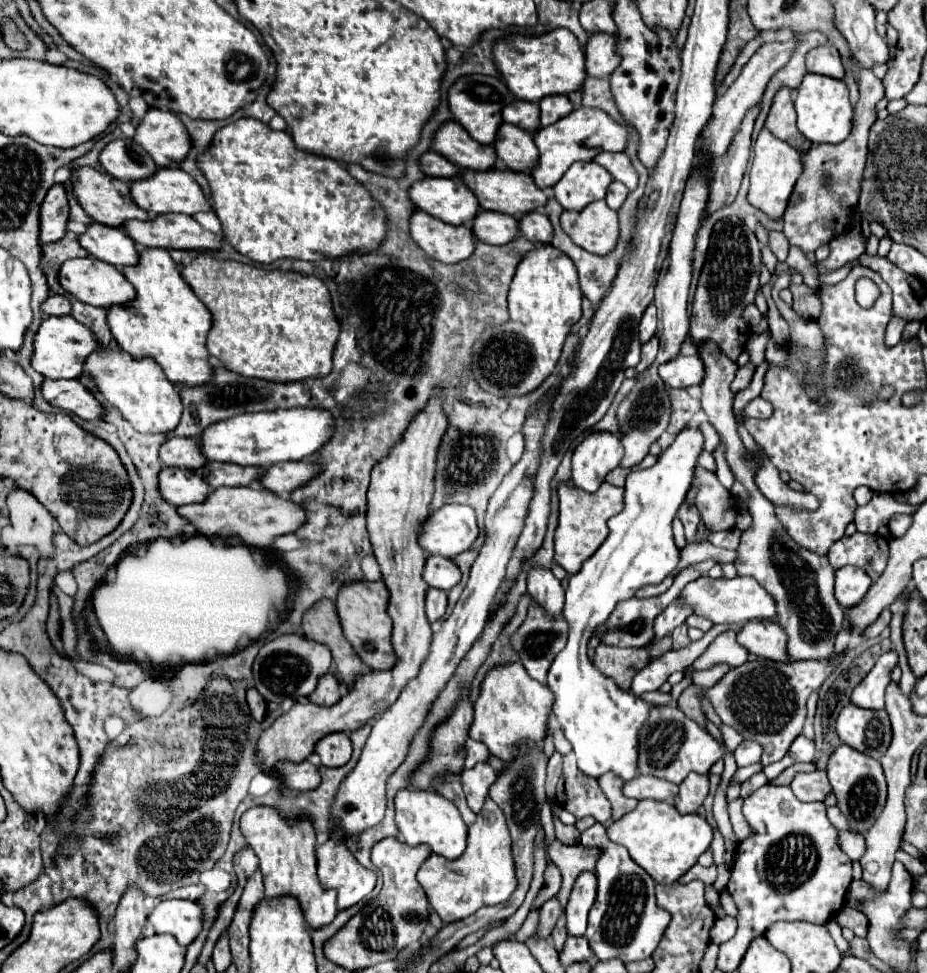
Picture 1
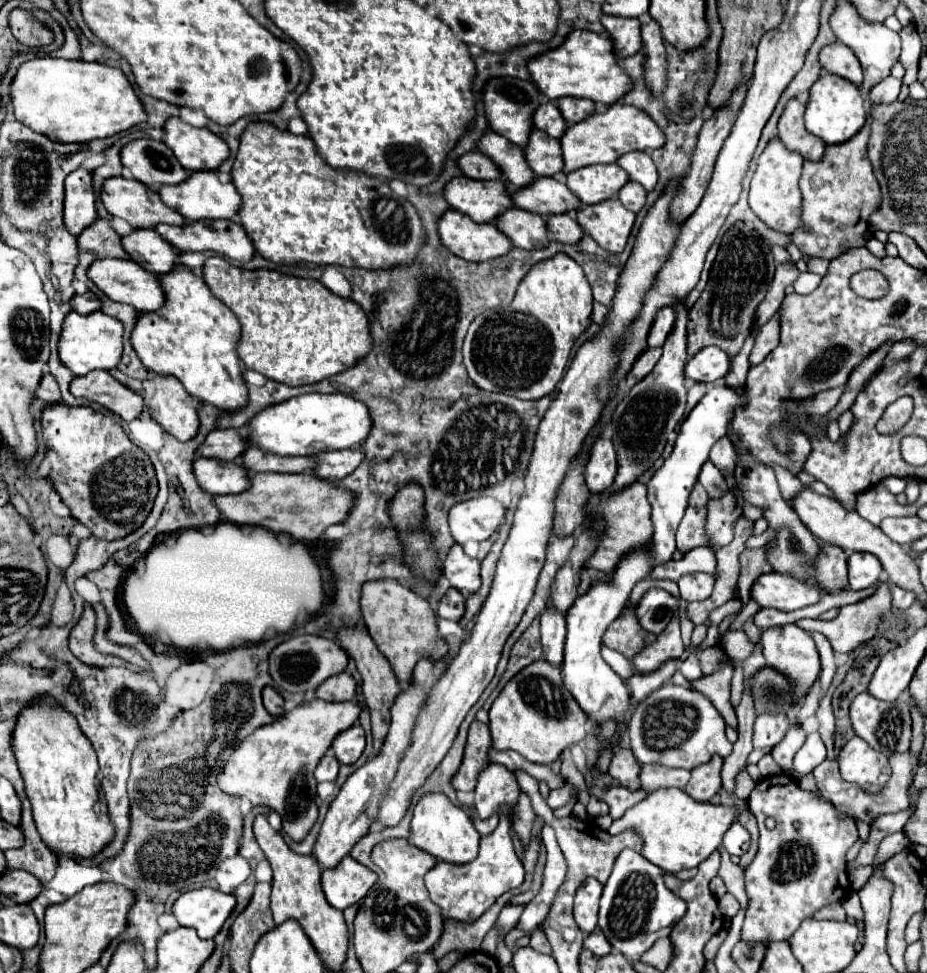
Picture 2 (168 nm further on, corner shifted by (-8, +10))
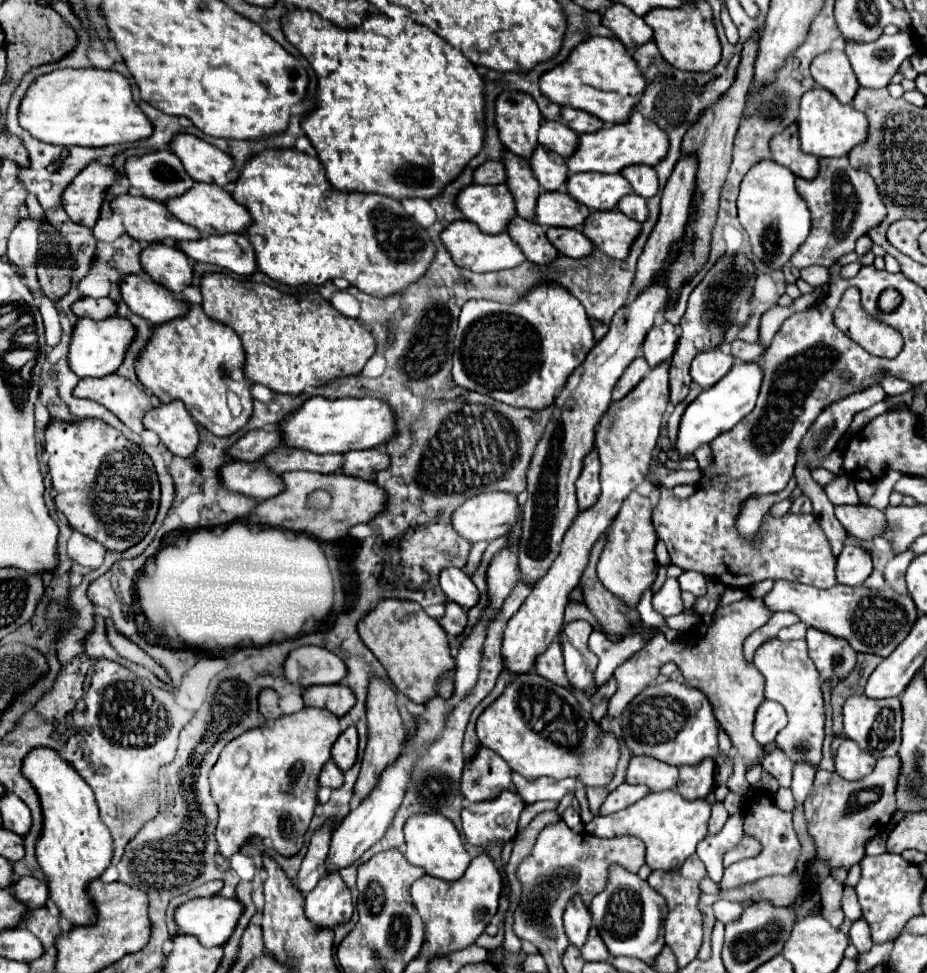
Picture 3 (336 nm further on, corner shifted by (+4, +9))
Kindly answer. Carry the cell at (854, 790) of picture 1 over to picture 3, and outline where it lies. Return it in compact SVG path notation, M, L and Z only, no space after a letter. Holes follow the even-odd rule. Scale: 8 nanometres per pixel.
M844 738L834 756L834 764L836 764L836 772L844 780L862 780L874 770L876 758L872 754L866 754L850 738Z

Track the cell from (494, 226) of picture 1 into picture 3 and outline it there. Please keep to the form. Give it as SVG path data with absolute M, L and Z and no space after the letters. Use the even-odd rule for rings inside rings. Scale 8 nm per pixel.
M516 216L508 224L506 232L518 244L522 254L536 264L548 264L556 256L556 248L548 242L544 228L532 220Z

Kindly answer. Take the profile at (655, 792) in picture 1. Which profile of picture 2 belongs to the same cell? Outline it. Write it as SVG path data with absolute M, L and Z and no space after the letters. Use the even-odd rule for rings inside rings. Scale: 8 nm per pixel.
M660 763L642 765L642 773L640 773L642 789L646 789L648 793L652 793L660 787L684 789L688 779L690 779L688 769L674 769L674 767L666 767L666 765L660 765Z

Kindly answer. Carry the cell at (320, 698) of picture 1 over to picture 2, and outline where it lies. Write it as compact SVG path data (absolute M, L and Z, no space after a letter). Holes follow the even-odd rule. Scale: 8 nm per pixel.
M338 673L330 679L326 679L318 689L316 689L316 697L324 699L324 701L354 701L356 699L356 681L352 679L352 675Z

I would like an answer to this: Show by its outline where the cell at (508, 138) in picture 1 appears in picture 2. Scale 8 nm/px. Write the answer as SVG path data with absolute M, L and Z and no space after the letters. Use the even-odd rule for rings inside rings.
M534 129L530 135L530 141L524 149L526 161L530 165L530 169L538 175L538 177L554 177L560 173L560 169L564 169L564 159L560 153L560 141L548 137L544 131Z

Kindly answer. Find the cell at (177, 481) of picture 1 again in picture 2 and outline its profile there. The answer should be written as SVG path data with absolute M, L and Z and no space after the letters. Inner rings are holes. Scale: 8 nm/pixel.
M200 457L194 461L194 475L204 491L212 495L236 495L248 489L250 471L240 461L218 461Z

